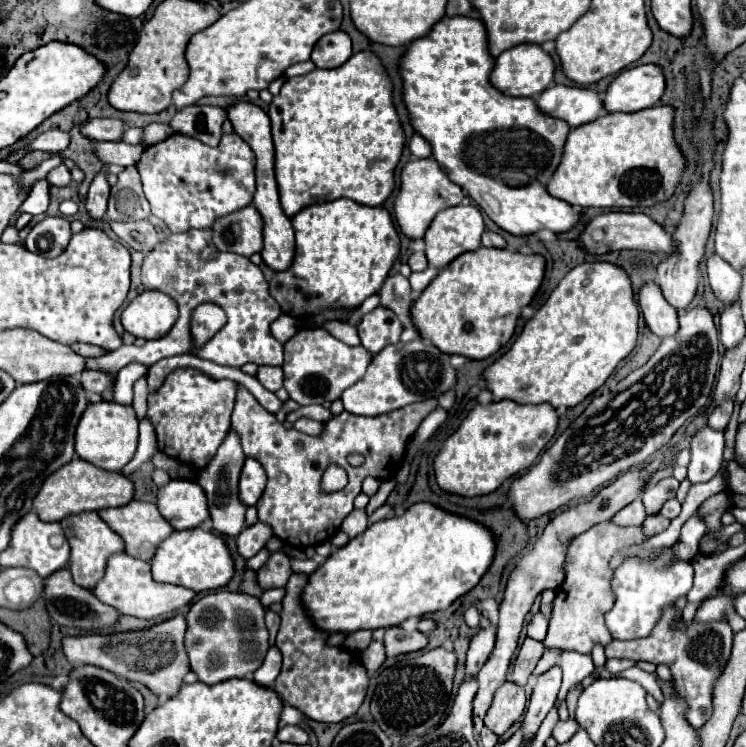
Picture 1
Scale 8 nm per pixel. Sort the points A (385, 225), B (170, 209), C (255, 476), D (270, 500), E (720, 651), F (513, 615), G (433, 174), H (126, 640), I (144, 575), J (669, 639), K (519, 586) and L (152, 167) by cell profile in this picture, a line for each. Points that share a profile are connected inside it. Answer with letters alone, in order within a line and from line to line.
A
B L
C
D
E J
F K
G
H
I

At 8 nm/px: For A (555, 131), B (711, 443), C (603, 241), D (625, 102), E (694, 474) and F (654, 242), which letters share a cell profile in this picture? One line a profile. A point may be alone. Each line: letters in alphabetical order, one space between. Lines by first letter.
A
B E
C F
D

